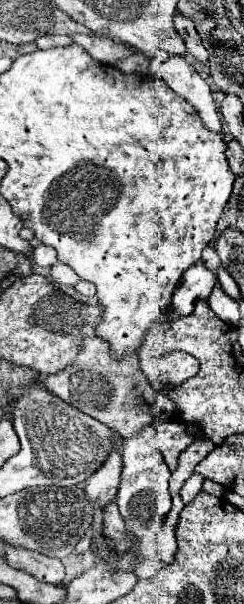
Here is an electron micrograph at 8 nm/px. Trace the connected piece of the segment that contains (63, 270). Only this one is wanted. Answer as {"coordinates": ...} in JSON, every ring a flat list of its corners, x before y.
{"coordinates":[[57,262,53,268,51,268,51,280,59,286,75,286,79,282,79,276,63,262]]}

